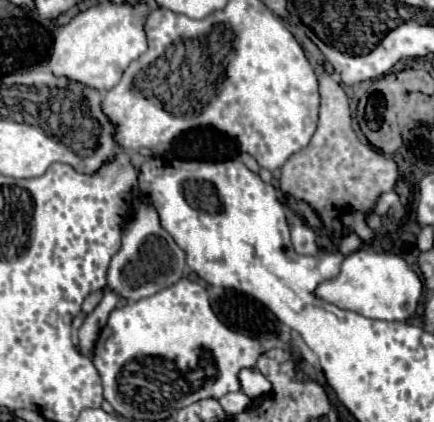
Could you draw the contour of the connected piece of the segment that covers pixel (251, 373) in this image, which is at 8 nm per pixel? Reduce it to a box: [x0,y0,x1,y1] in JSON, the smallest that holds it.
[240,368,272,398]

